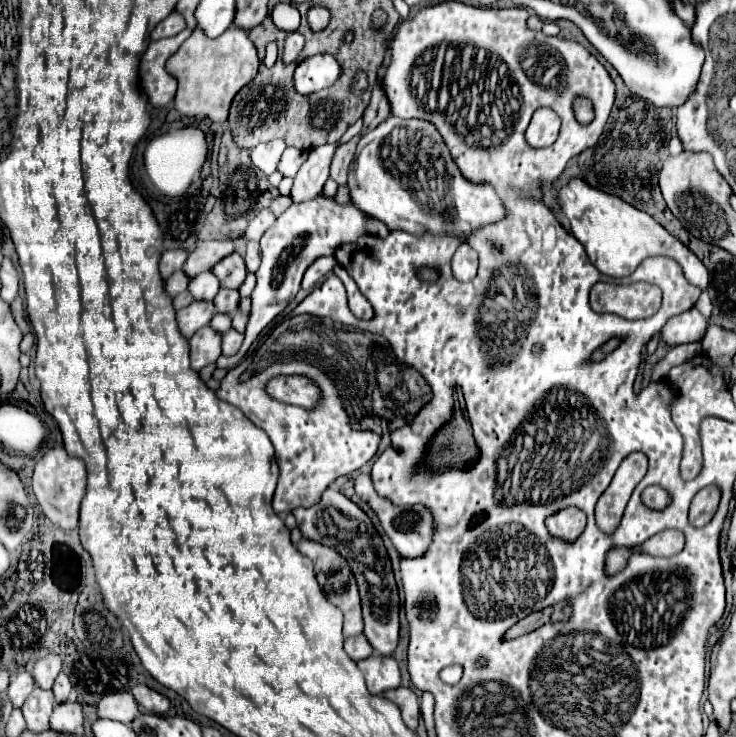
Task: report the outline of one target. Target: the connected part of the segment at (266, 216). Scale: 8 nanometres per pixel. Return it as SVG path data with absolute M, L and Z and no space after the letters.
M262 208L250 222L248 222L248 228L246 228L246 238L248 240L260 240L262 234L272 226L272 222L278 220L274 216L274 212L270 208Z

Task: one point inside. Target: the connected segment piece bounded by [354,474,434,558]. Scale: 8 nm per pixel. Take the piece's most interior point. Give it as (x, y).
(410, 528)

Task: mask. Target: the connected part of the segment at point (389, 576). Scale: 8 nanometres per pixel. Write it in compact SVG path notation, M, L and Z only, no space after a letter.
M328 488L318 504L310 508L296 508L294 516L298 520L298 528L306 538L336 548L346 558L360 588L364 612L364 636L378 654L390 656L396 650L400 638L400 620L398 620L400 598L390 556L372 520L360 506L356 506L348 496L344 496L340 490L334 488Z

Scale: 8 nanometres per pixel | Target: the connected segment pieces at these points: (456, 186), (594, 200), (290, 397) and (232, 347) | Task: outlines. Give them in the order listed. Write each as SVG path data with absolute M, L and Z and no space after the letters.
M388 116L372 132L362 136L348 172L348 186L352 204L364 214L382 220L390 230L464 234L504 216L494 188L490 184L474 186L466 182L436 126L416 118L400 120Z
M572 178L560 192L558 198L562 202L562 210L566 218L570 220L570 230L578 238L578 242L584 246L590 262L598 268L598 272L606 276L630 276L638 264L648 256L668 256L676 260L684 276L690 284L698 288L708 286L708 270L706 266L692 254L680 240L676 240L668 230L658 224L654 218L650 218L646 212L636 210L634 206L622 202L620 198L614 198L612 194L606 194L602 190L592 190L582 182L582 178Z
M279 375L266 384L265 390L274 400L294 404L294 406L298 404L308 410L312 406L318 406L320 400L318 384L303 375Z
M230 328L228 332L224 332L224 338L222 338L222 354L224 356L234 356L240 350L240 346L242 346L242 338L244 338L244 334L236 332L234 328Z

